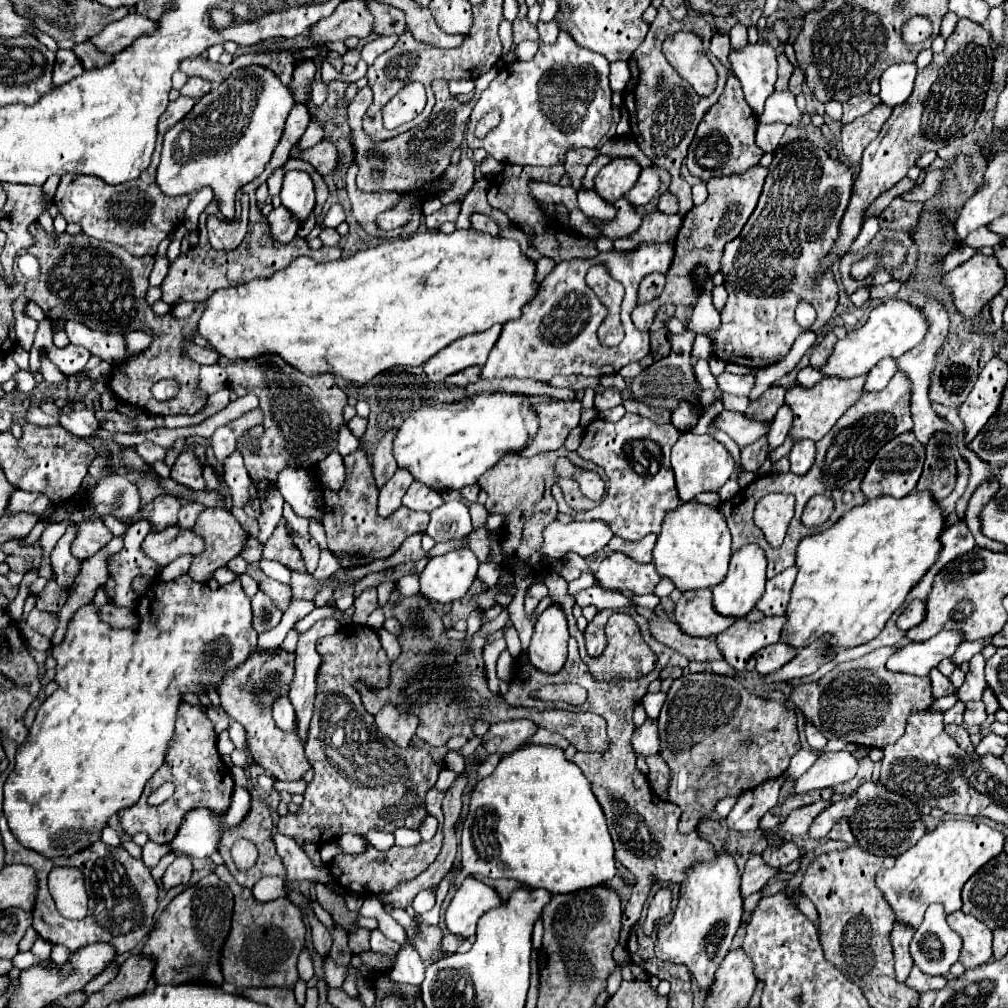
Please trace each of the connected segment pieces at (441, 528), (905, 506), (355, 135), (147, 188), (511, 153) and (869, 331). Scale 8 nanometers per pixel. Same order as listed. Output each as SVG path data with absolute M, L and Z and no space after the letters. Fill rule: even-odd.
M445 502L431 512L427 534L435 542L461 540L473 530L473 522L465 502Z
M911 492L909 496L903 498L879 496L877 500L867 500L865 504L845 512L829 530L803 538L797 548L799 574L793 584L791 600L787 608L789 620L783 628L783 638L781 638L791 646L801 648L801 652L797 652L797 656L781 670L769 674L767 680L785 682L791 678L811 676L813 672L819 670L819 666L827 664L833 652L821 652L821 648L825 646L821 644L821 640L817 640L817 644L811 644L813 636L819 638L823 634L831 634L833 650L851 648L873 640L883 630L891 614L905 602L911 588L921 580L921 576L925 576L925 570L929 570L935 564L943 548L939 540L943 530L945 530L945 520L937 500L933 500L929 492Z
M435 80L431 84L431 88L433 88L433 94L437 100L431 116L425 122L421 122L415 130L407 130L405 134L399 134L391 140L377 142L377 144L373 144L361 128L363 114L365 114L367 106L373 102L373 94L367 86L357 92L355 100L347 108L347 116L349 116L349 128L351 128L351 146L355 150L355 164L359 166L357 186L361 190L365 190L365 192L383 192L383 190L409 192L409 188L417 188L417 184L421 184L421 180L437 180L443 174L443 170L449 166L449 158L451 158L453 150L457 150L461 146L467 118L469 118L471 106L475 104L475 100L471 100L467 104L461 104L459 100L455 100L447 90L447 80ZM371 150L377 152L377 156L369 156ZM373 168L379 168L385 172L385 178L381 182L371 180Z
M179 96L175 102L167 106L167 110L159 120L153 162L145 172L141 172L137 180L113 186L113 184L105 184L103 180L97 180L97 176L69 176L69 174L61 176L61 184L53 196L53 202L59 208L59 214L67 222L79 224L83 228L83 234L91 238L119 244L133 256L145 256L145 254L155 256L159 242L165 240L177 228L177 224L183 222L185 208L189 206L189 200L191 200L191 196L177 196L177 198L165 196L161 188L157 188L155 168L161 156L163 134L171 126L175 126L181 118L185 118L185 114L191 112L193 104L195 100L189 100L189 96Z
M559 32L557 42L543 44L537 54L529 62L513 62L501 68L497 78L489 84L489 88L477 100L469 126L467 126L467 144L469 148L485 148L501 164L521 164L521 166L551 166L555 162L563 162L563 154L567 148L595 148L599 140L607 134L611 126L611 88L609 88L609 60L605 56L585 50L573 42L567 32ZM497 108L501 112L501 122L485 138L475 136L477 122L489 112Z
M897 298L885 300L883 304L871 310L869 320L861 328L847 332L847 336L835 344L833 356L827 360L821 372L839 378L853 378L867 374L881 358L885 356L899 358L911 348L915 348L925 338L927 330L929 330L929 322L919 306L911 304L909 300L897 300Z

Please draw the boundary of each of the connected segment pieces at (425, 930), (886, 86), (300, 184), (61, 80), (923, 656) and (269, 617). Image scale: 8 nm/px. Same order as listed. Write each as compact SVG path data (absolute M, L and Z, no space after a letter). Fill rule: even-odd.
M419 922L419 928L421 928L421 934L419 938L411 940L421 956L423 962L435 962L435 960L441 960L445 954L441 952L441 940L443 940L443 932L439 926L427 926L427 924L421 924Z
M915 64L889 66L879 78L879 82L881 82L879 98L881 98L881 102L887 104L887 106L903 104L913 90L915 74L917 74Z
M301 170L285 172L283 188L281 188L281 204L293 214L297 220L307 220L315 206L315 188L309 174Z
M59 50L57 52L57 62L53 70L53 84L61 86L85 72L81 60L77 60L77 54L73 50Z
M945 630L927 642L903 646L889 658L887 668L893 672L905 672L913 676L929 676L929 672L943 658L951 658L955 654L961 642L965 642L965 636L961 636L961 632Z
M257 592L253 596L253 628L257 632L265 632L265 630L277 626L281 616L283 616L281 610L271 604L271 600L269 600L269 596L265 596L265 592Z

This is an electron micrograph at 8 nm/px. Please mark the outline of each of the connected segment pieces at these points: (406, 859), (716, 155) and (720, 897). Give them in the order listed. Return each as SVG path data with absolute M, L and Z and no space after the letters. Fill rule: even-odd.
M431 788L426 794L425 808L429 814L433 814L437 818L439 824L437 834L435 834L435 838L431 842L421 842L421 844L411 846L411 848L393 846L387 852L381 852L381 850L373 848L371 844L367 844L365 852L361 852L361 854L337 854L331 860L331 864L329 864L331 876L341 886L345 886L349 892L359 894L359 896L365 896L367 892L369 894L391 892L393 888L397 888L401 884L401 880L407 882L407 880L413 880L415 876L419 876L437 858L437 854L441 850L441 840L443 840L443 812L441 804L444 796L445 792L439 792L435 788Z
M729 74L723 94L713 104L713 108L709 108L709 112L703 116L695 132L695 138L689 146L689 154L687 154L689 172L701 178L703 182L707 182L713 176L729 176L753 168L763 156L763 150L755 144L757 124L759 120L749 108L749 104L745 102L739 80L733 74Z
M717 854L715 860L697 864L681 884L681 896L673 920L667 926L661 926L655 942L657 958L687 964L699 992L705 996L709 996L709 984L713 984L713 976L721 966L721 960L727 956L743 916L739 884L739 872L729 854Z

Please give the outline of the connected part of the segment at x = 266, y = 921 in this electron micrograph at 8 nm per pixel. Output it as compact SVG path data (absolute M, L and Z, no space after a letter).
M225 864L215 868L215 874L231 888L235 896L235 910L231 920L229 936L225 938L221 950L221 972L225 982L233 984L237 990L251 986L283 986L293 988L297 982L297 956L305 944L305 922L299 908L289 898L275 898L269 902L259 902L251 890L241 888Z

